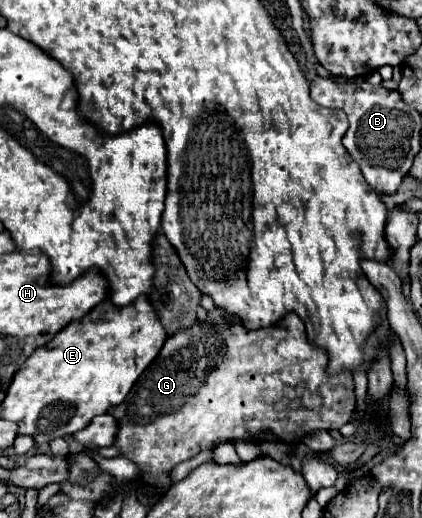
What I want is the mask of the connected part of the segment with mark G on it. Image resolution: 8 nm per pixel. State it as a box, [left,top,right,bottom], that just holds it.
[109,308,355,490]

